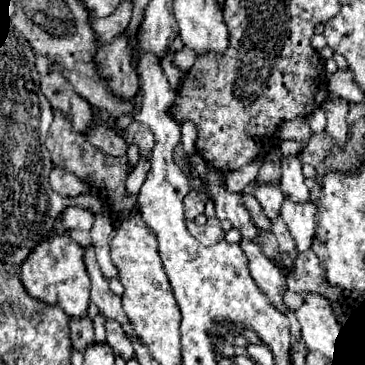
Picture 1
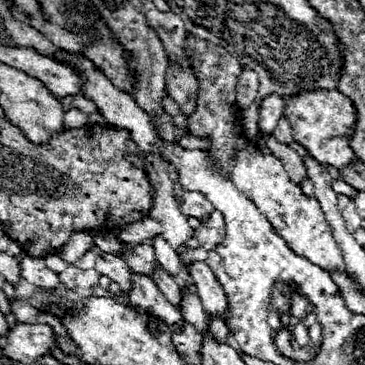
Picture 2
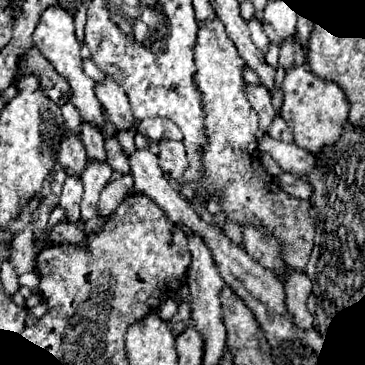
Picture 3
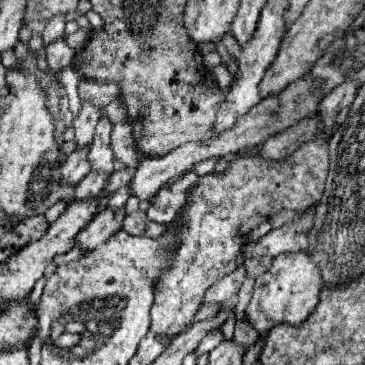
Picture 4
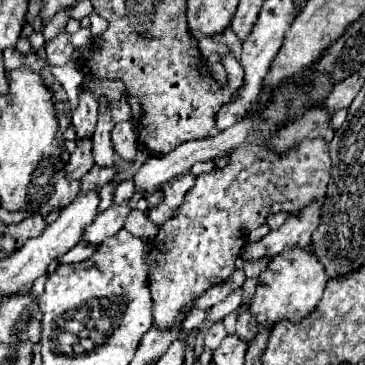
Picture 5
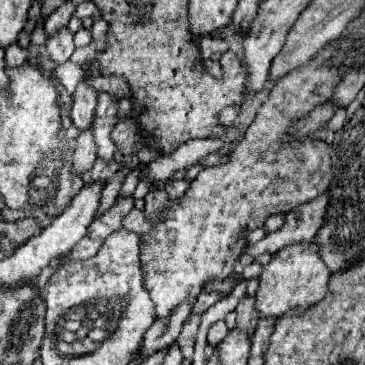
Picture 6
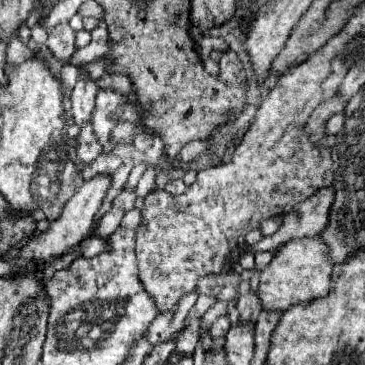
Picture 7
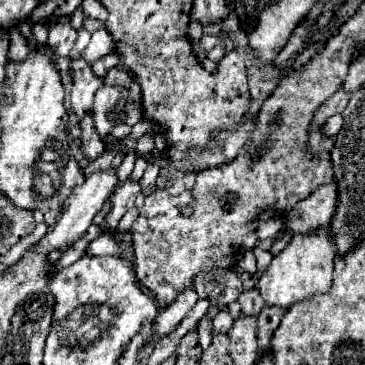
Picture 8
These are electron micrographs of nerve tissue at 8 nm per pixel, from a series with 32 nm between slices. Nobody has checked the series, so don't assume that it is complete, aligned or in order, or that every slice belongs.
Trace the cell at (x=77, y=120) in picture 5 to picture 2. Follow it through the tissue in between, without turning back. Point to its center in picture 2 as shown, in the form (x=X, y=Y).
(x=106, y=263)

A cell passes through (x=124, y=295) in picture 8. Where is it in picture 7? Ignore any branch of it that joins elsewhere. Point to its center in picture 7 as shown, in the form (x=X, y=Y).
(x=108, y=286)

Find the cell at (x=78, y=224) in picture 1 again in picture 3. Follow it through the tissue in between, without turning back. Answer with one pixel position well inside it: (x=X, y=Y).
(x=293, y=159)

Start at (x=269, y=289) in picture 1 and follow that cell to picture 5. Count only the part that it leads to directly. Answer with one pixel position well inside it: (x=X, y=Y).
(x=105, y=225)

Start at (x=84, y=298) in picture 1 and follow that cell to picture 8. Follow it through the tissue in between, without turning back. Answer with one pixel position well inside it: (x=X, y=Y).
(x=305, y=268)

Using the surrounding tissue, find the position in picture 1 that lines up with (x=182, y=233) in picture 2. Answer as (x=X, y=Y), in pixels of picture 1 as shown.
(x=224, y=209)

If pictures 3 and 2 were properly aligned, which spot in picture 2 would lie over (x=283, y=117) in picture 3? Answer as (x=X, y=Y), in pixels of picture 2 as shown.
(x=296, y=140)

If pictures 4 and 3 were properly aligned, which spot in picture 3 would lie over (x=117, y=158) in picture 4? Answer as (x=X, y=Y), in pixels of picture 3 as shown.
(x=112, y=184)

